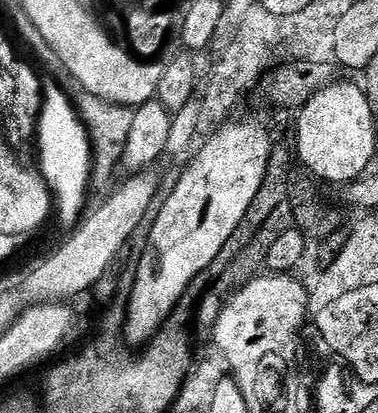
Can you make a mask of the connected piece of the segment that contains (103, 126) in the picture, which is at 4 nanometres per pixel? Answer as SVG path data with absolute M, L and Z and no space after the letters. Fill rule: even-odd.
M62 63L62 71L64 71L62 75L52 75L52 77L63 88L65 94L72 99L88 131L89 142L92 144L93 170L95 171L90 180L90 191L95 198L98 197L97 200L103 201L110 198L116 185L114 175L116 167L118 171L119 165L123 162L125 143L130 137L133 110L129 106L117 105L102 100L86 91L82 82L79 81L78 77L72 75L72 72L64 63ZM100 171L102 171L102 177Z

